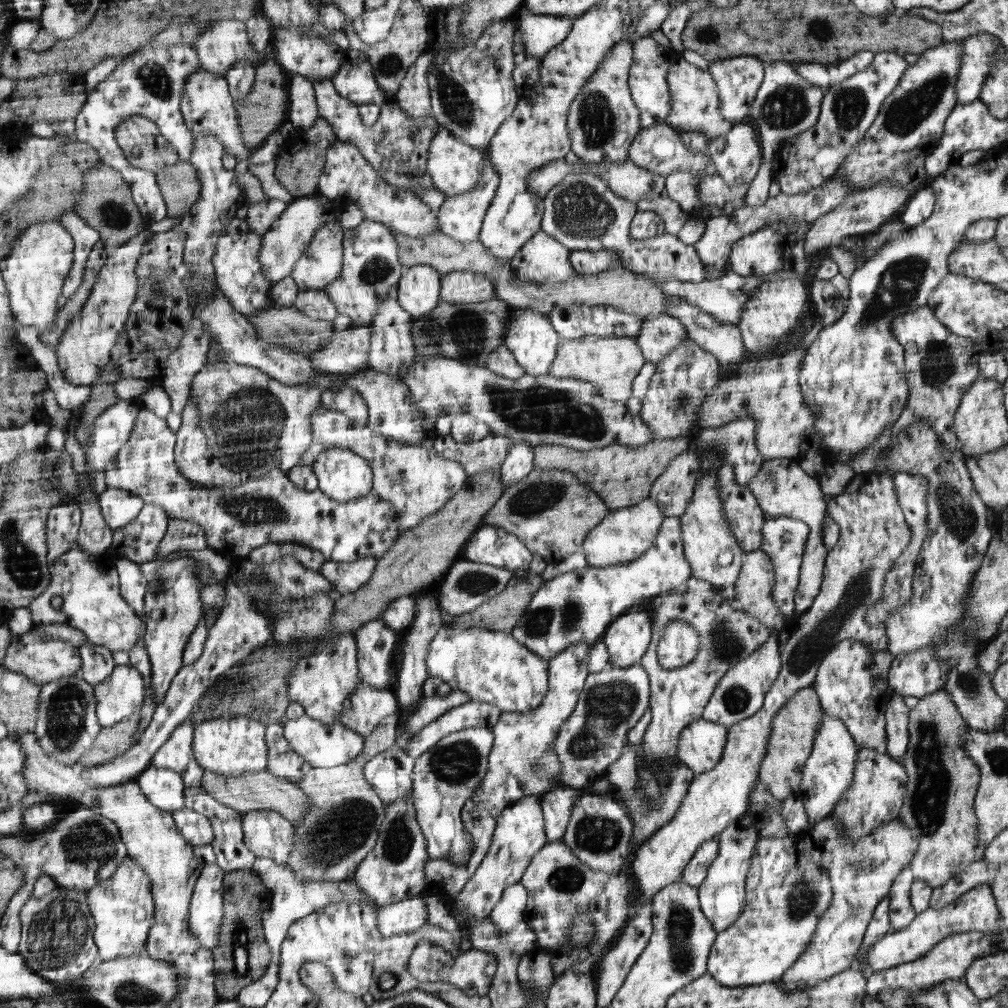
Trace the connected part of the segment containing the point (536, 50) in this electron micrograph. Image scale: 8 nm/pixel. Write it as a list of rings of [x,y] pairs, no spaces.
[[[521,7],[516,12],[518,32],[522,32],[526,56],[542,60],[543,56],[562,44],[573,31],[573,20],[568,17],[544,15]]]

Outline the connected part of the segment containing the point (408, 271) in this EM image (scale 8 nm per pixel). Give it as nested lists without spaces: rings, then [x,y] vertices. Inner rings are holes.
[[[417,264],[404,269],[396,286],[397,300],[414,320],[428,315],[441,302],[441,277],[432,265]]]

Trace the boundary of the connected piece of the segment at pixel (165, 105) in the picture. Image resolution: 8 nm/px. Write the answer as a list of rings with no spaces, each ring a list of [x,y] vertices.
[[[150,45],[144,46],[126,57],[118,59],[118,66],[107,75],[90,93],[89,102],[82,108],[82,112],[75,118],[75,134],[78,143],[88,143],[91,149],[96,149],[102,163],[117,171],[124,182],[130,186],[133,201],[137,204],[144,224],[146,222],[160,222],[168,216],[168,208],[164,203],[164,196],[156,181],[156,174],[145,171],[143,168],[134,168],[124,156],[116,139],[117,126],[133,116],[139,114],[156,123],[161,135],[177,150],[181,161],[188,161],[193,152],[193,133],[187,128],[181,113],[181,100],[187,80],[201,68],[201,61],[194,47],[190,45]]]

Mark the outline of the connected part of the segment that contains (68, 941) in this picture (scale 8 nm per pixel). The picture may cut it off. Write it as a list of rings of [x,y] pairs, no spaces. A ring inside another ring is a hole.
[[[57,888],[50,895],[36,898],[33,895],[22,905],[20,909],[21,939],[17,952],[24,957],[25,965],[38,976],[55,984],[74,982],[79,980],[85,971],[99,961],[93,934],[97,928],[94,921],[93,910],[90,910],[87,892],[75,889]]]

